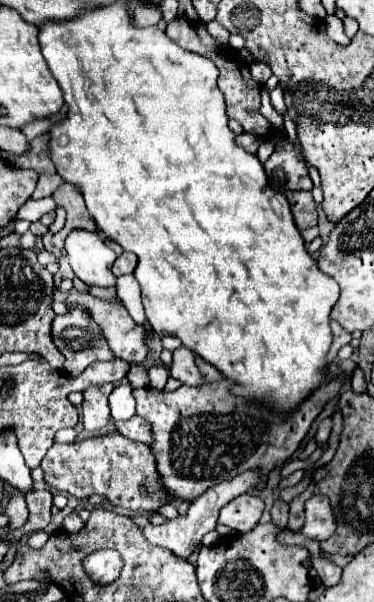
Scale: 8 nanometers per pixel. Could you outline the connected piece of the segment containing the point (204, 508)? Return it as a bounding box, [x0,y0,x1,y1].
[142,471,262,559]

